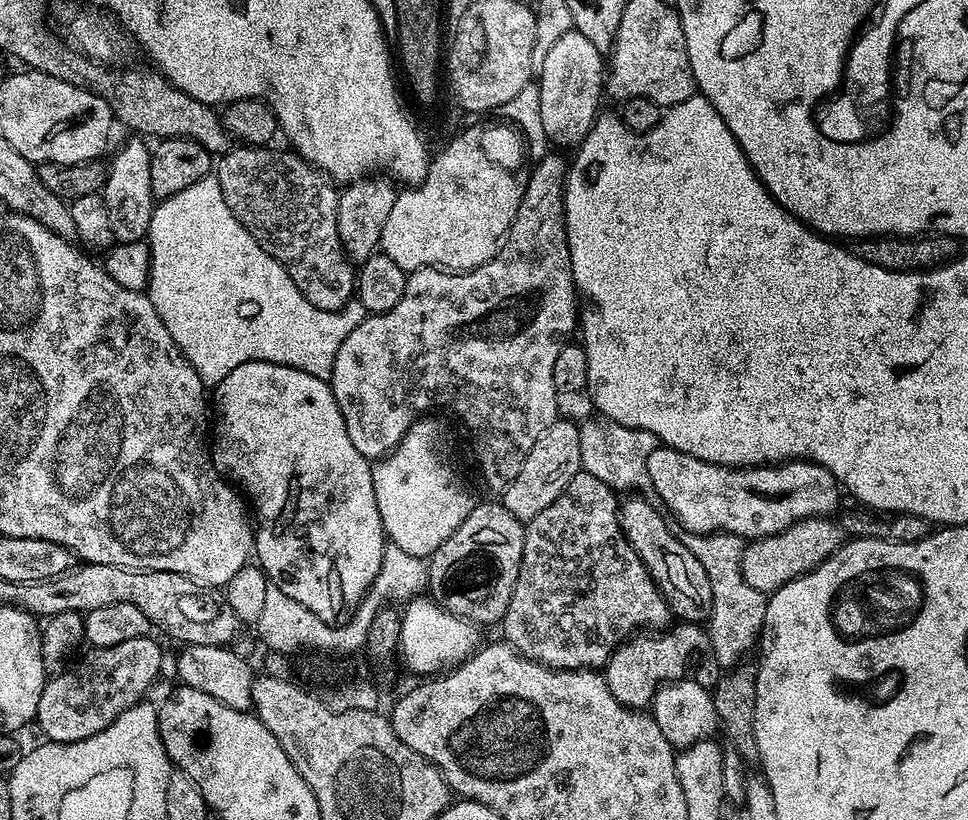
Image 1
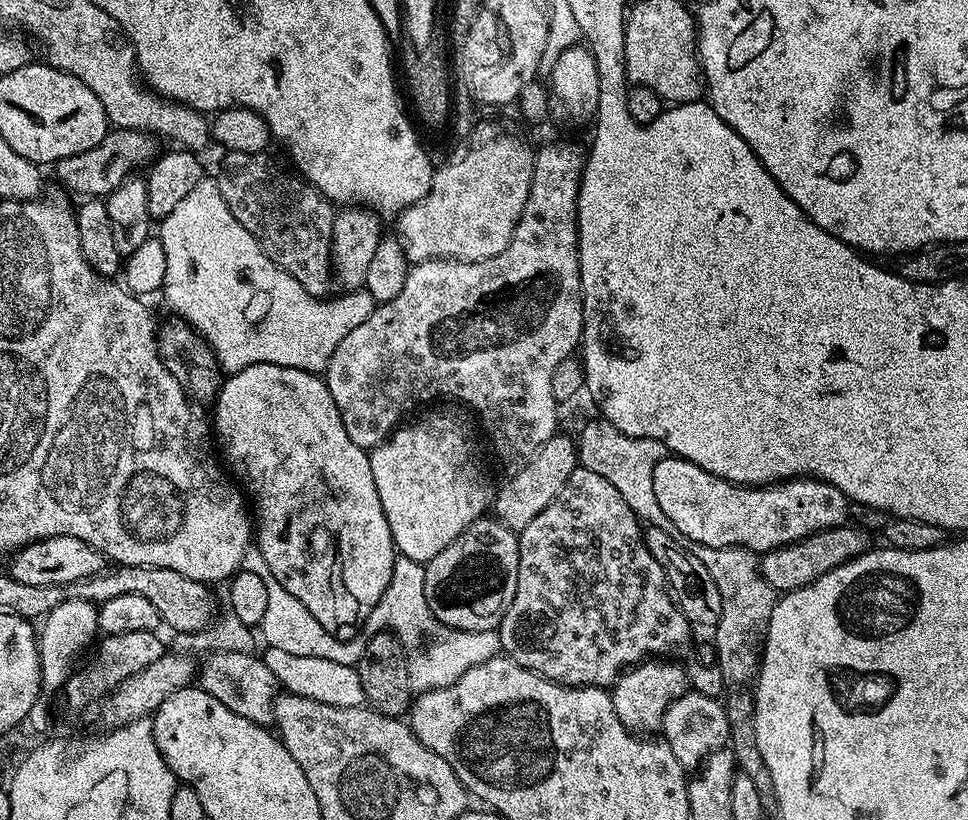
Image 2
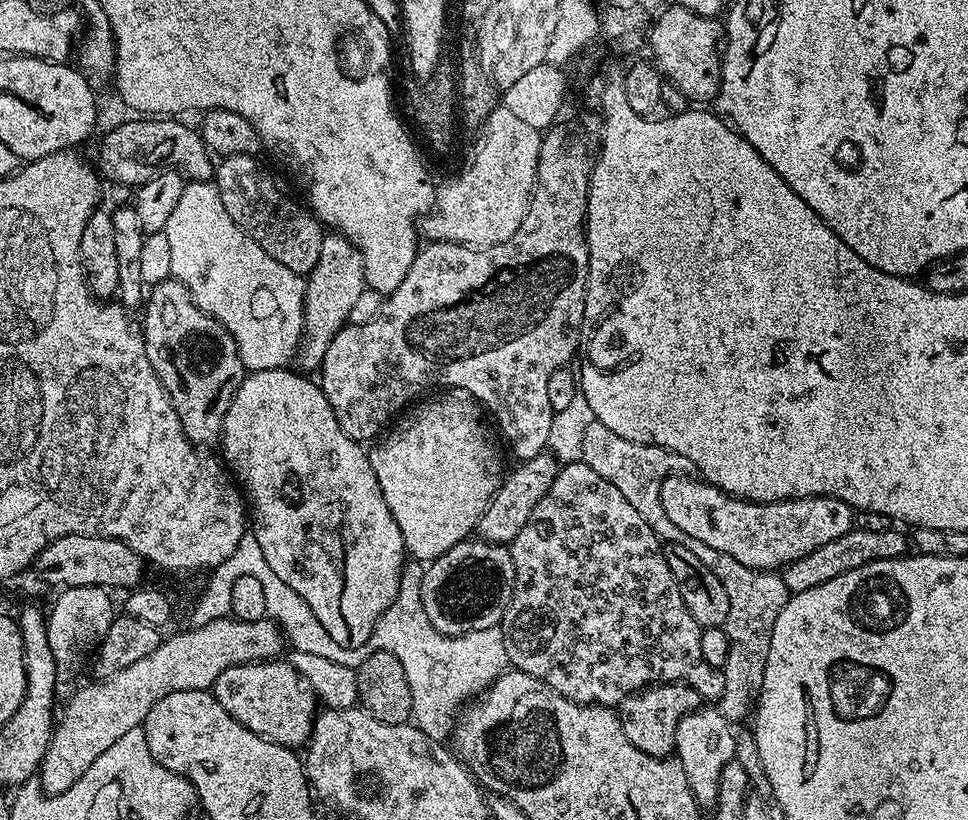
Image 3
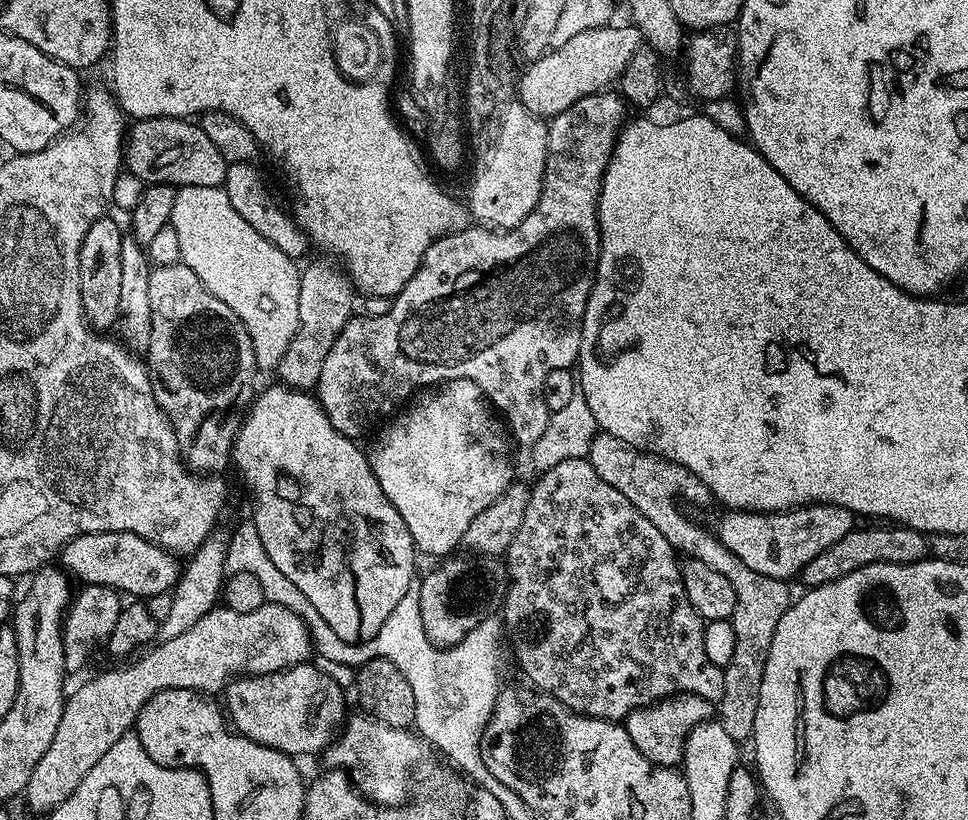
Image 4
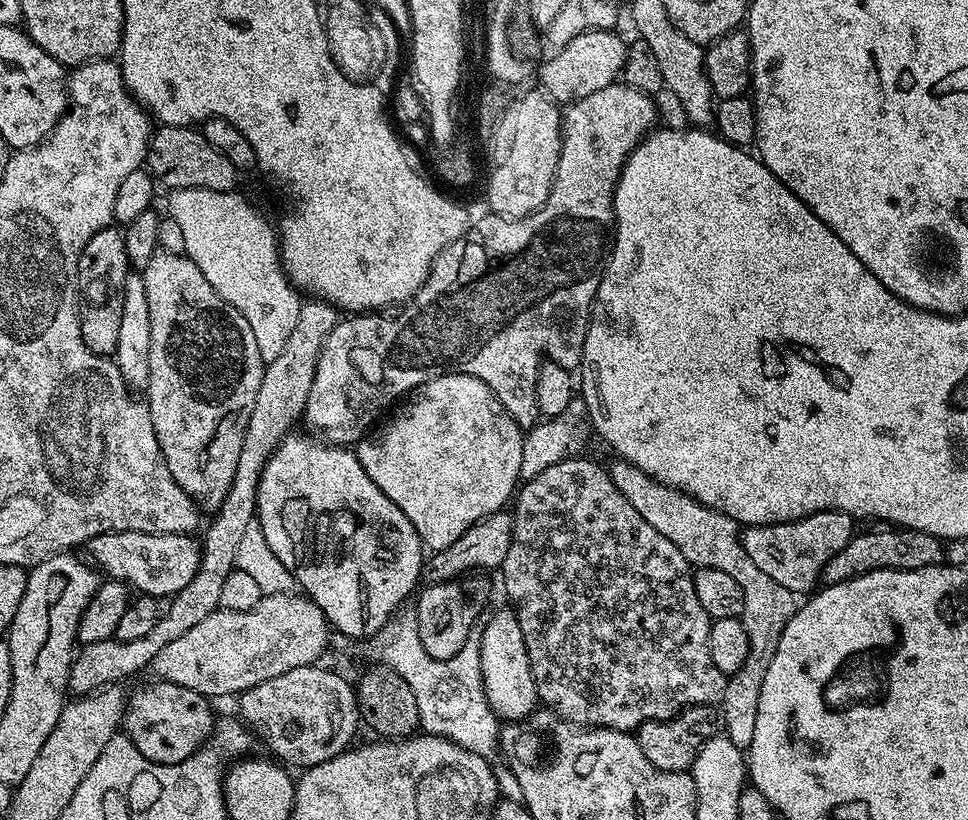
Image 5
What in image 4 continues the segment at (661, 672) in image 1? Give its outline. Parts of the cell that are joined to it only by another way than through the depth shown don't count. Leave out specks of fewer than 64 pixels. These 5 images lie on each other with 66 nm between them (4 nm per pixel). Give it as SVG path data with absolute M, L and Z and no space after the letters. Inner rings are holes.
M680 692L676 696L667 696L657 704L647 704L625 716L622 723L630 742L638 746L638 754L651 764L663 768L676 768L684 759L684 740L699 724L709 723L714 716L713 701L695 696L689 692Z

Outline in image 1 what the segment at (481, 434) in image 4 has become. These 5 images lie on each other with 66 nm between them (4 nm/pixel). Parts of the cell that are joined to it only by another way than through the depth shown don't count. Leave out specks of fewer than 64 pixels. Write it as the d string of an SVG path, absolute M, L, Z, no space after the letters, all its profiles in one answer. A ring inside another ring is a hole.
M436 418L415 420L396 449L372 464L374 498L378 502L385 537L402 546L406 554L425 558L466 522L474 506L474 499L448 457L444 428L432 419Z

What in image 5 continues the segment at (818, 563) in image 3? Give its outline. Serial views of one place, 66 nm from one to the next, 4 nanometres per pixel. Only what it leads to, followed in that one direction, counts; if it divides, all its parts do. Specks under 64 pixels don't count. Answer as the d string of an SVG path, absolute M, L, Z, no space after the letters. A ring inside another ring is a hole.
M899 526L889 527L886 534L870 534L867 530L860 530L852 535L846 546L842 546L842 550L838 550L838 554L834 554L834 558L830 558L830 562L826 562L826 566L820 571L819 583L824 586L837 584L867 572L887 568L918 570L934 566L944 560L944 550L945 545L937 536L931 536L922 530Z

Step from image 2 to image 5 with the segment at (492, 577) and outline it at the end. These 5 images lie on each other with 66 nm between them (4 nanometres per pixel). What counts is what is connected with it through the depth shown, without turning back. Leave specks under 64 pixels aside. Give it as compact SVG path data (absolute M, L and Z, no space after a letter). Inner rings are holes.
M469 574L458 580L444 580L441 584L429 583L428 589L415 597L418 638L422 638L422 650L426 650L430 658L454 658L454 654L458 654L458 650L462 650L464 643L473 635L472 627L480 615L485 615L484 607L492 592L492 584L484 576L487 575Z

